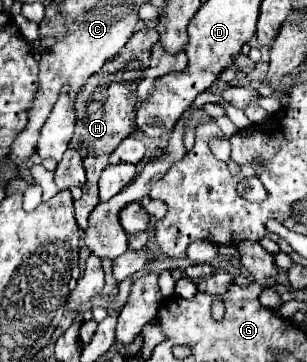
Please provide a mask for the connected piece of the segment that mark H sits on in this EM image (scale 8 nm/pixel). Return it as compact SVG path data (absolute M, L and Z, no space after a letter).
M143 28L135 32L129 42L121 48L121 54L115 54L105 66L93 74L85 82L85 86L77 92L75 98L75 110L77 110L77 126L73 132L73 138L69 144L75 144L77 150L83 156L83 166L87 170L87 184L83 186L83 196L75 202L75 220L81 230L87 228L89 212L99 204L99 174L109 164L109 154L117 148L117 144L133 132L133 120L131 120L131 108L133 108L133 94L137 84L143 78L143 70L149 66L149 56L153 44L159 40L157 30Z

